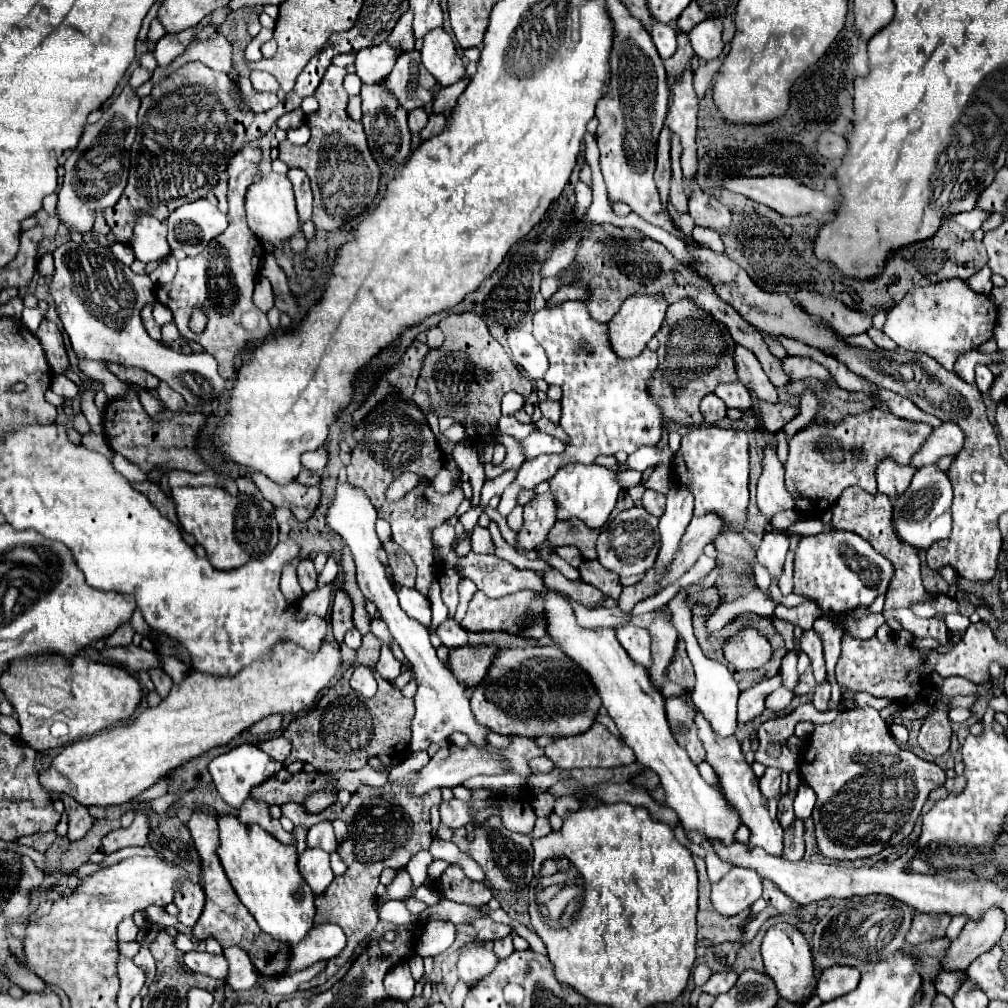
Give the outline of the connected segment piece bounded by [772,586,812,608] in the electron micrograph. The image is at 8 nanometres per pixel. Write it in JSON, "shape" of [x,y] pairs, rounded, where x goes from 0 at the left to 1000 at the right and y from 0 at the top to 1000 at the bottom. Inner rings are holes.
{"shape":[[[766,581],[766,591],[768,591],[768,595],[770,595],[772,599],[776,599],[776,601],[780,601],[780,603],[788,603],[788,601],[792,601],[792,599],[796,599],[796,597],[804,597],[804,595],[806,595],[806,593],[796,593],[796,591],[792,591],[792,589],[776,591],[776,587],[774,587],[770,581]]]}

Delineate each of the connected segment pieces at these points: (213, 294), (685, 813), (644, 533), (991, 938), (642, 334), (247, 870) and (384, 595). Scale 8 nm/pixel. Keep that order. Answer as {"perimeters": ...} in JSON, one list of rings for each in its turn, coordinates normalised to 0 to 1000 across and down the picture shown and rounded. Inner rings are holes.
{"perimeters":[[[[246,141],[232,153],[226,161],[226,220],[228,224],[224,230],[220,230],[204,248],[192,256],[183,256],[177,260],[177,272],[173,280],[169,280],[165,304],[173,312],[173,319],[179,327],[179,331],[187,337],[196,339],[202,349],[210,351],[216,357],[218,371],[224,377],[232,377],[236,373],[234,357],[246,347],[246,337],[252,341],[260,341],[264,335],[268,335],[270,325],[266,321],[266,313],[256,308],[250,300],[250,280],[254,278],[262,244],[256,238],[256,234],[246,226],[244,222],[244,210],[242,210],[242,198],[244,188],[252,183],[256,177],[256,167],[260,159],[260,147],[252,141]],[[200,306],[206,313],[204,327],[194,331],[187,325],[187,315],[190,313],[190,308]]],[[[542,587],[542,615],[546,631],[552,635],[552,639],[581,665],[589,677],[589,681],[595,687],[597,698],[601,700],[605,712],[611,716],[619,738],[623,738],[631,754],[639,758],[641,762],[649,764],[655,770],[657,782],[661,786],[661,798],[673,808],[675,817],[681,825],[692,825],[698,829],[696,841],[700,843],[700,861],[704,875],[716,873],[728,857],[712,851],[708,843],[708,835],[716,837],[728,837],[730,823],[734,821],[736,813],[732,804],[724,800],[724,796],[718,792],[716,784],[710,778],[702,778],[688,756],[685,756],[685,750],[681,748],[681,742],[673,740],[669,734],[663,714],[661,714],[661,702],[659,702],[659,690],[657,687],[645,677],[645,669],[639,661],[633,661],[625,655],[621,645],[615,641],[611,627],[607,623],[575,623],[571,619],[567,603],[562,599],[560,593]]],[[[629,502],[625,506],[619,506],[611,512],[611,516],[601,522],[597,526],[597,530],[593,532],[593,540],[591,540],[591,546],[593,546],[593,558],[611,567],[613,571],[633,571],[633,569],[639,569],[641,565],[645,565],[649,562],[649,554],[653,554],[653,514],[643,510],[637,502]],[[615,522],[619,526],[617,532],[609,532],[607,530],[607,524]],[[609,534],[615,534],[619,536],[619,540],[615,540],[617,544],[609,546]],[[627,536],[631,538],[631,546],[627,546]]],[[[986,899],[982,901],[970,915],[958,915],[956,923],[948,933],[944,933],[944,938],[938,944],[938,950],[935,952],[938,962],[958,962],[972,946],[986,940],[996,927],[998,921],[998,909],[994,907],[994,901]]],[[[631,292],[631,294],[621,296],[615,310],[603,319],[603,331],[605,331],[609,349],[617,355],[633,353],[641,345],[641,341],[651,333],[651,329],[655,327],[661,308],[663,308],[663,300],[661,300],[659,292]]],[[[216,812],[218,817],[218,841],[216,849],[222,865],[236,887],[238,895],[254,911],[260,925],[268,927],[284,938],[294,938],[310,923],[312,913],[312,887],[296,867],[294,841],[278,837],[258,819],[238,817],[234,812]]],[[[343,474],[335,476],[331,494],[323,506],[323,518],[325,522],[335,528],[345,544],[349,546],[351,558],[353,558],[353,573],[355,581],[361,589],[363,595],[369,595],[375,601],[377,613],[385,619],[389,633],[397,639],[401,651],[407,655],[411,667],[413,667],[413,677],[415,677],[415,687],[411,690],[413,696],[413,710],[409,714],[409,736],[407,736],[407,746],[417,746],[425,744],[429,736],[438,736],[444,734],[446,728],[458,726],[466,732],[466,736],[474,742],[484,740],[484,728],[482,720],[474,720],[468,704],[466,704],[466,688],[460,679],[456,679],[450,669],[435,655],[433,643],[427,637],[425,623],[409,613],[403,611],[403,607],[395,599],[395,591],[391,587],[391,579],[383,571],[383,563],[375,554],[375,546],[379,544],[379,538],[373,530],[373,516],[375,508],[367,494],[363,494],[361,486],[355,486],[355,482],[347,482]]]]}

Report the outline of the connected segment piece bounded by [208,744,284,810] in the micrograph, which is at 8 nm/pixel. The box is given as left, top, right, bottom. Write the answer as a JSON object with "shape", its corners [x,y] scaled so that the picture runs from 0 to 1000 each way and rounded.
{"shape":[[[240,738],[236,742],[230,742],[228,746],[220,748],[220,750],[214,750],[208,758],[206,758],[206,764],[212,772],[212,778],[220,790],[222,796],[226,796],[230,802],[238,804],[238,800],[242,800],[248,784],[260,776],[264,776],[268,770],[276,768],[282,760],[270,752],[266,752],[266,748],[262,748],[256,740],[250,740],[250,738]]]}

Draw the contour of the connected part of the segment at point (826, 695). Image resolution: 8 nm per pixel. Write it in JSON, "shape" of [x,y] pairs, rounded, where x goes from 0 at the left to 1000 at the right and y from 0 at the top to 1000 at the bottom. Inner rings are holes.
{"shape":[[[819,677],[819,679],[815,679],[815,681],[810,683],[808,692],[806,692],[806,698],[808,698],[810,704],[819,706],[821,704],[821,696],[823,696],[823,679]]]}

